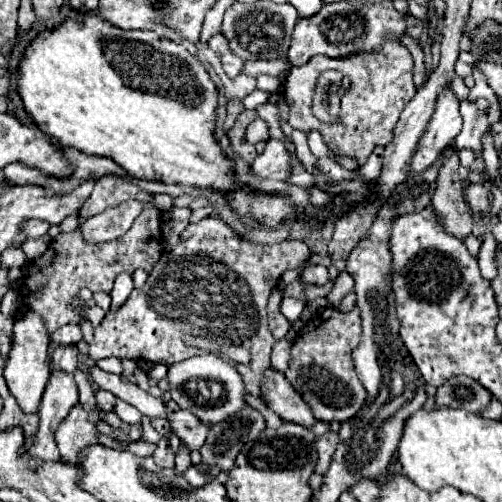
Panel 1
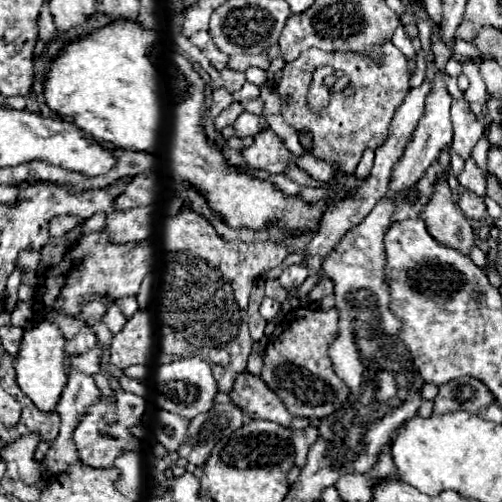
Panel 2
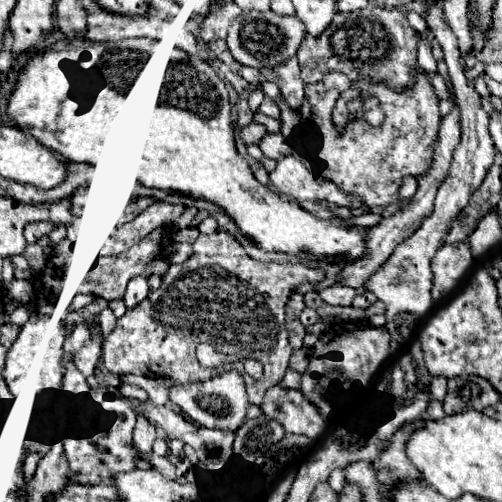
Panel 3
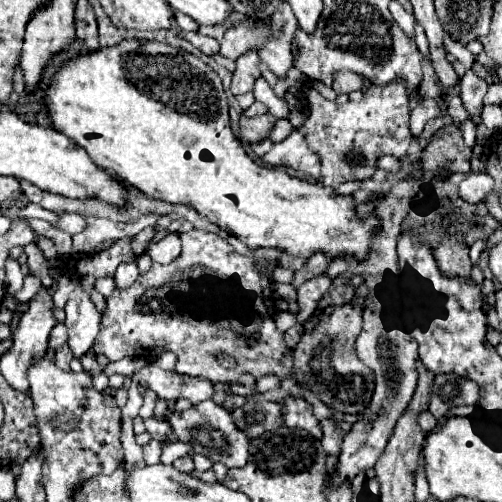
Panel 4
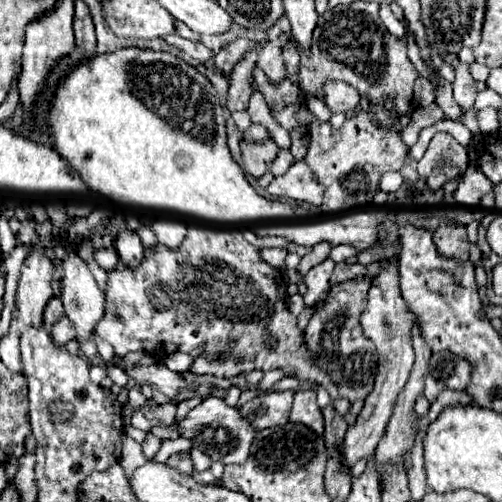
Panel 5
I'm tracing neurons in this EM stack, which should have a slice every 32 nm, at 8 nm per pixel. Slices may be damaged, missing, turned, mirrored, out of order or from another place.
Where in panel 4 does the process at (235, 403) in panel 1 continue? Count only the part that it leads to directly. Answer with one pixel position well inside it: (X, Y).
(171, 386)

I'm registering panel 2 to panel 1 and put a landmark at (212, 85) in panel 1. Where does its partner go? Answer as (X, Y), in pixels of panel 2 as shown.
(196, 80)

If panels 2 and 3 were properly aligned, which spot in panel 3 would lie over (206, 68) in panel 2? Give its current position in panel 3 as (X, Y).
(227, 78)

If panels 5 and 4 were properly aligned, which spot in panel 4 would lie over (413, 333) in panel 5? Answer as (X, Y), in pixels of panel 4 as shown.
(415, 358)

